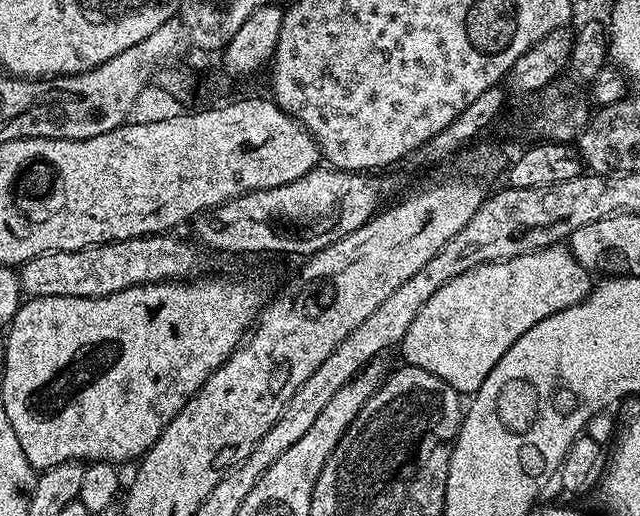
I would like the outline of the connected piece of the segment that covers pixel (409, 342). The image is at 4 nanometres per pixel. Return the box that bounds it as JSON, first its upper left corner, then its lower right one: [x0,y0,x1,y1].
[399,243,593,395]

